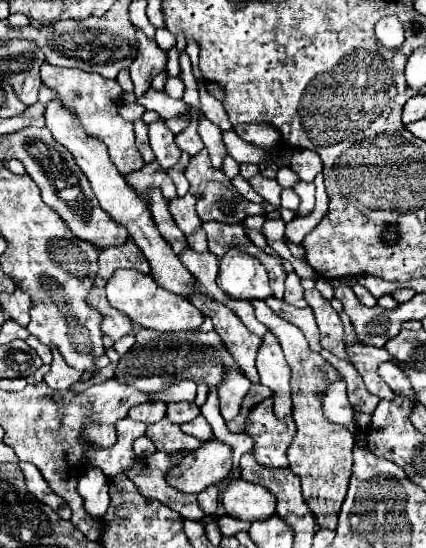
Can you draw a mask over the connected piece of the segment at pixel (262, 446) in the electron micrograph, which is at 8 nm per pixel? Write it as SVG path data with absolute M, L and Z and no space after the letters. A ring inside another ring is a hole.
M266 399L252 409L246 421L246 433L254 437L252 453L258 463L266 467L288 467L286 451L296 435L296 423L292 415L278 419L274 415L274 399Z

